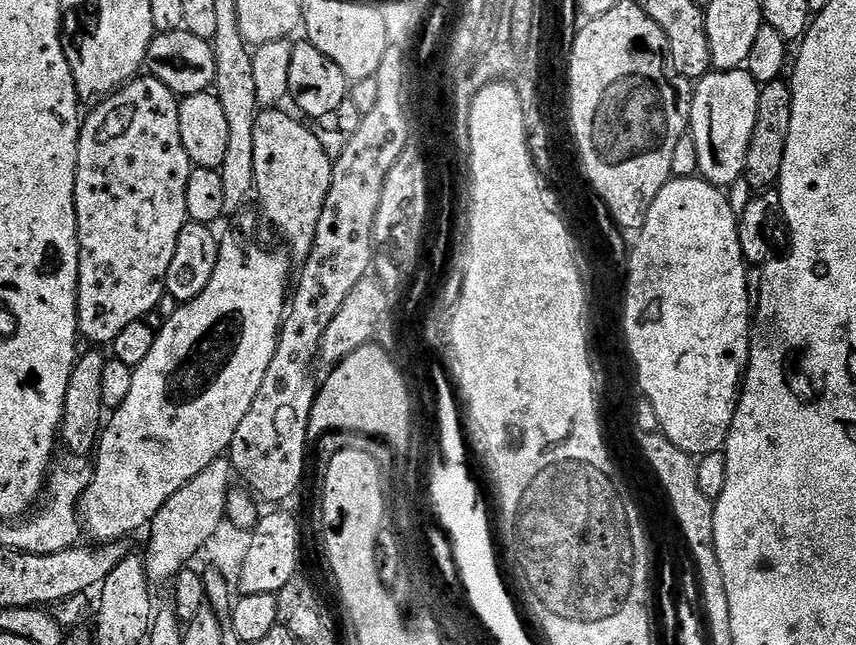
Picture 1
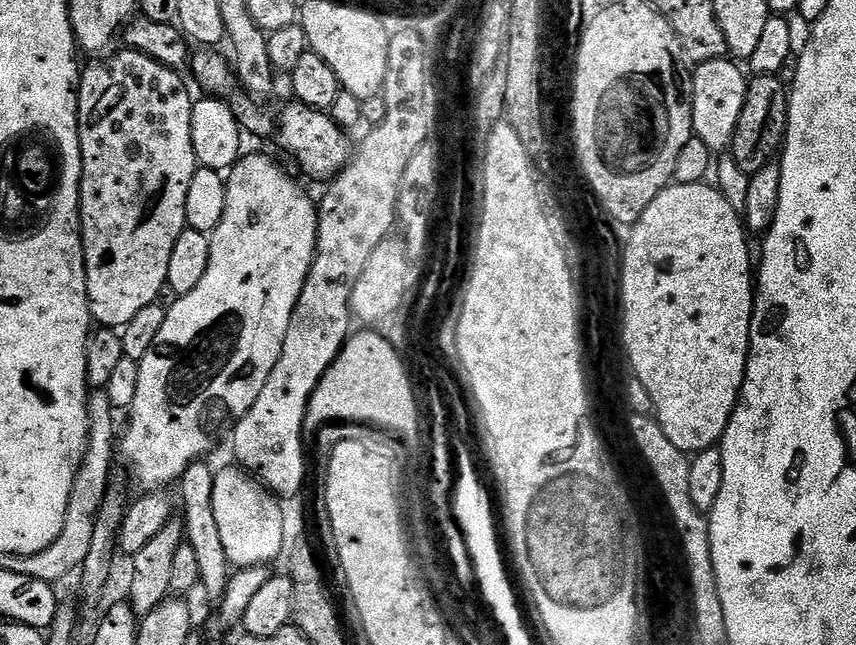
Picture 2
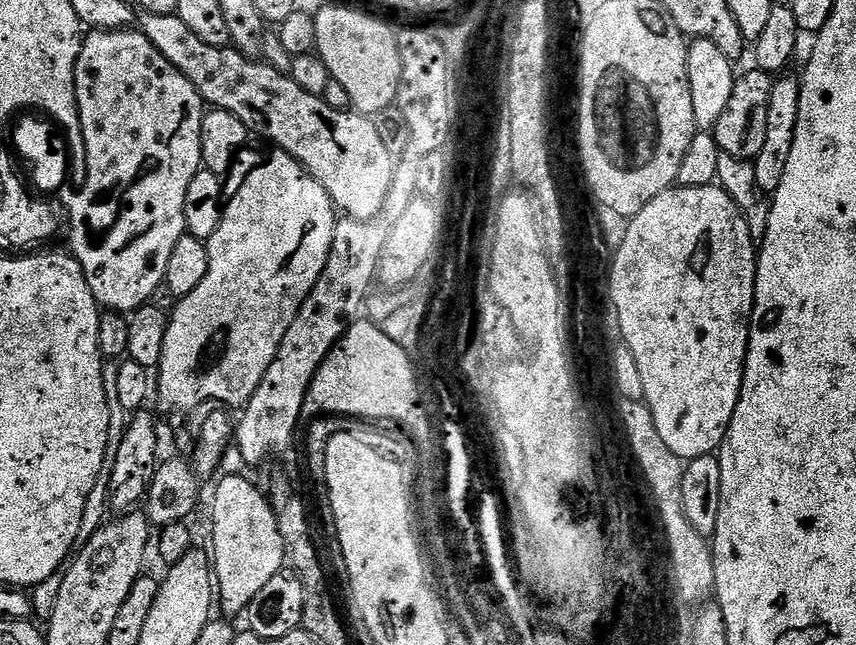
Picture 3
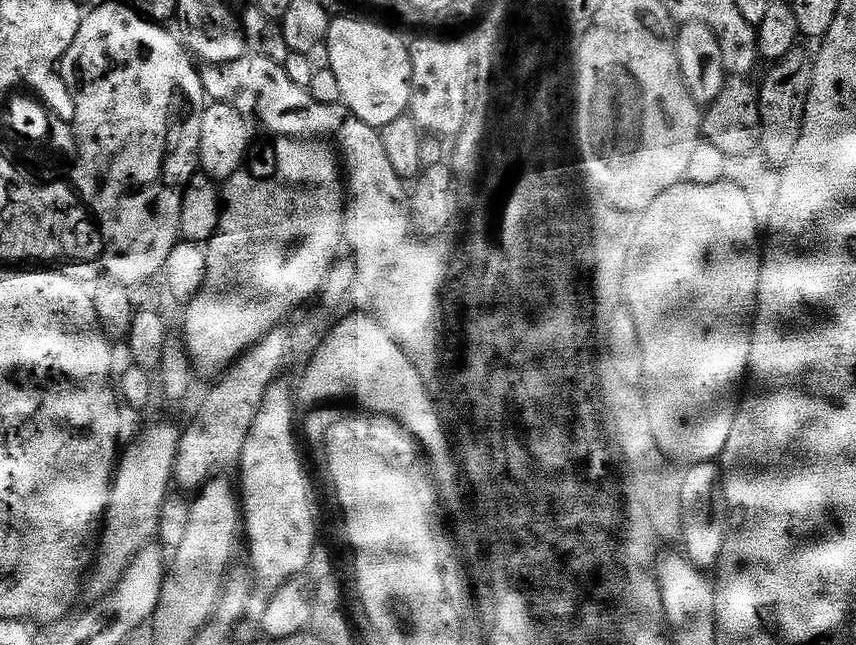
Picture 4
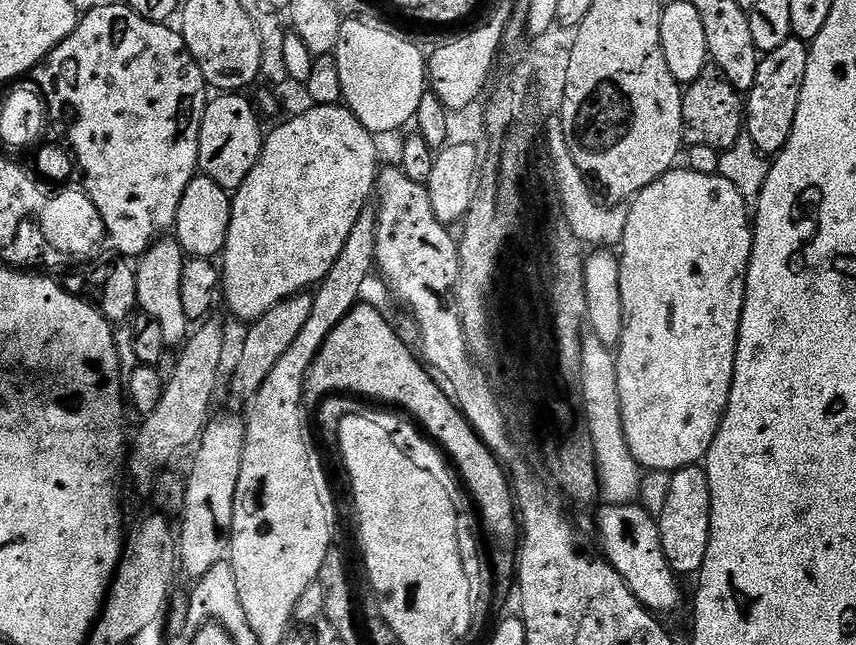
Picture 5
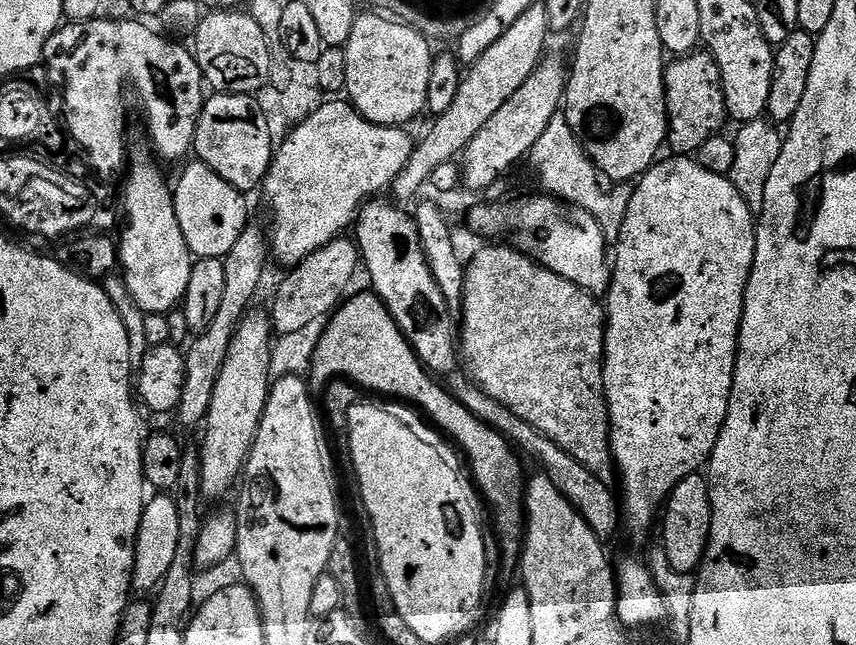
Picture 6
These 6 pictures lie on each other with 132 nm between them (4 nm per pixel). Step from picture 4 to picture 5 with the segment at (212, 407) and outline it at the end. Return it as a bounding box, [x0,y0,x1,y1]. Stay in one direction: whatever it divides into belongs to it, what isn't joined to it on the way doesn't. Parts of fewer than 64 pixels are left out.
[232,294,313,397]

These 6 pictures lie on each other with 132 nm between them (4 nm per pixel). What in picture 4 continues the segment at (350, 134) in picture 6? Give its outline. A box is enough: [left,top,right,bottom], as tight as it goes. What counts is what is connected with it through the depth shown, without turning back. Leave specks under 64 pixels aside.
[182,138,346,378]

